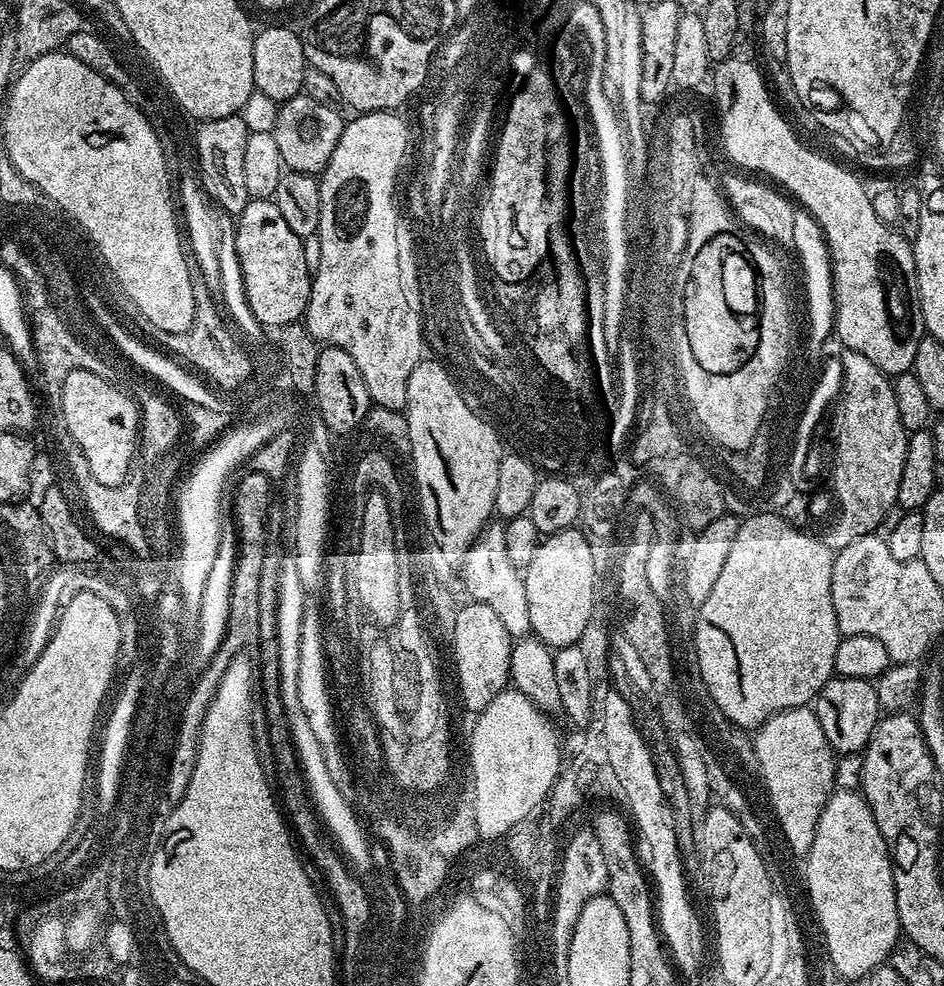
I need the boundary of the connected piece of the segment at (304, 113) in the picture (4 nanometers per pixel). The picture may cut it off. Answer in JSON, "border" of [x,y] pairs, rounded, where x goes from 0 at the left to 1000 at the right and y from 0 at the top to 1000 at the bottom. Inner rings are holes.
{"border":[[[323,95],[296,106],[290,137],[294,152],[299,152],[302,171],[310,175],[342,175],[354,156],[354,148],[358,148],[358,140],[367,125],[365,119],[360,119],[355,112],[352,105],[342,105]]]}

